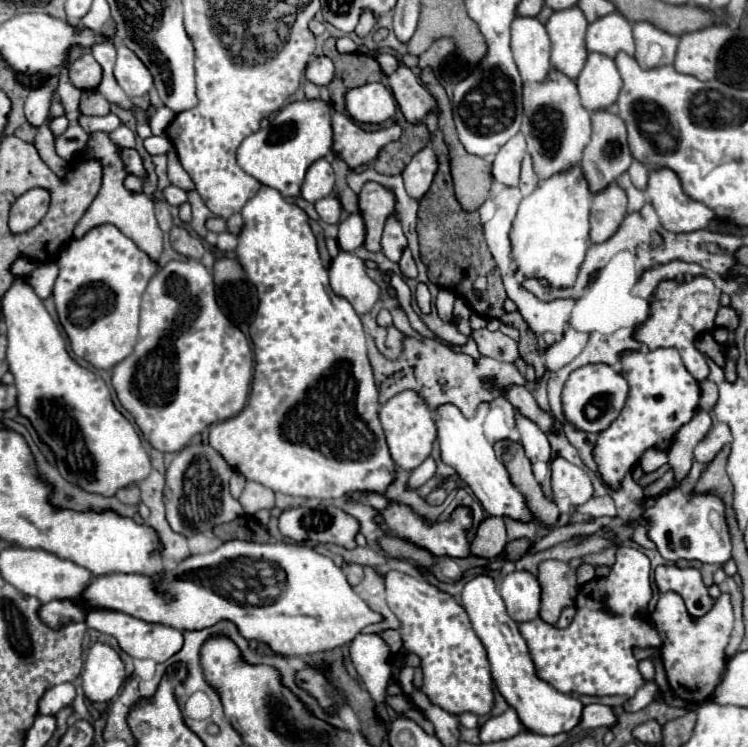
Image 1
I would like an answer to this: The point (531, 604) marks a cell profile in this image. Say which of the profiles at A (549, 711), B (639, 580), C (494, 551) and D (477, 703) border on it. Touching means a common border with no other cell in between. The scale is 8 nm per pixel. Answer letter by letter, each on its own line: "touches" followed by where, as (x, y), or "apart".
A: touches (505, 605)
B: touches (529, 620)
C: apart
D: apart

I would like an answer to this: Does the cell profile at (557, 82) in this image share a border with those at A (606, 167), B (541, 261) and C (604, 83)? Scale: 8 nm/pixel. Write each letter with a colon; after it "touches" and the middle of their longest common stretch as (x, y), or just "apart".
A: touches (591, 127)
B: touches (559, 172)
C: touches (580, 98)

